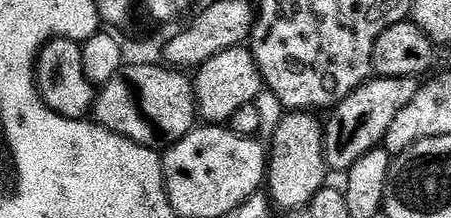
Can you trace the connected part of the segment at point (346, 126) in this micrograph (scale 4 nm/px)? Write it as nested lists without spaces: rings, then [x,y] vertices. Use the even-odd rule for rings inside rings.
[[[374,76],[342,99],[335,106],[334,113],[337,114],[324,126],[326,166],[330,170],[348,171],[360,157],[378,148],[385,140],[387,127],[391,127],[391,123],[395,123],[395,115],[415,99],[418,88],[416,77]]]

